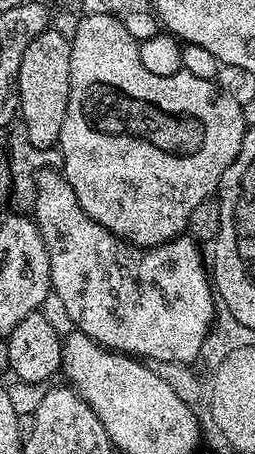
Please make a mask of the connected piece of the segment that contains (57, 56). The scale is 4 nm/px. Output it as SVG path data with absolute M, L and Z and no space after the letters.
M58 28L41 32L29 48L25 48L25 57L21 59L19 73L19 118L28 130L28 140L33 145L51 148L58 143L61 136L61 124L65 124L65 112L69 108L69 92L71 91L71 39Z

